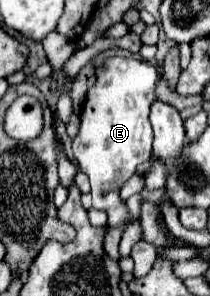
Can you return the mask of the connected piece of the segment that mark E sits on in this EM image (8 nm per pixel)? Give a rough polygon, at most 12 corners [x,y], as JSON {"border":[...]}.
{"border":[[113,57],[87,93],[73,157],[109,227],[151,159],[157,71]]}

